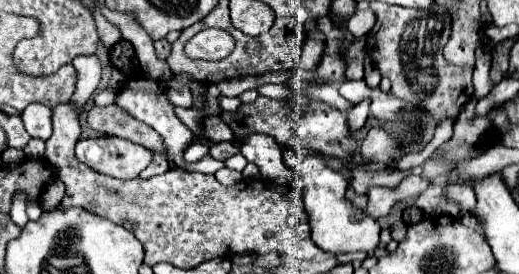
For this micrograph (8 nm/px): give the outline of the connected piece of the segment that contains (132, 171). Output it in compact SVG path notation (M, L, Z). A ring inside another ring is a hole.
M111 135L79 139L75 155L95 171L117 179L133 179L153 161L147 147Z

